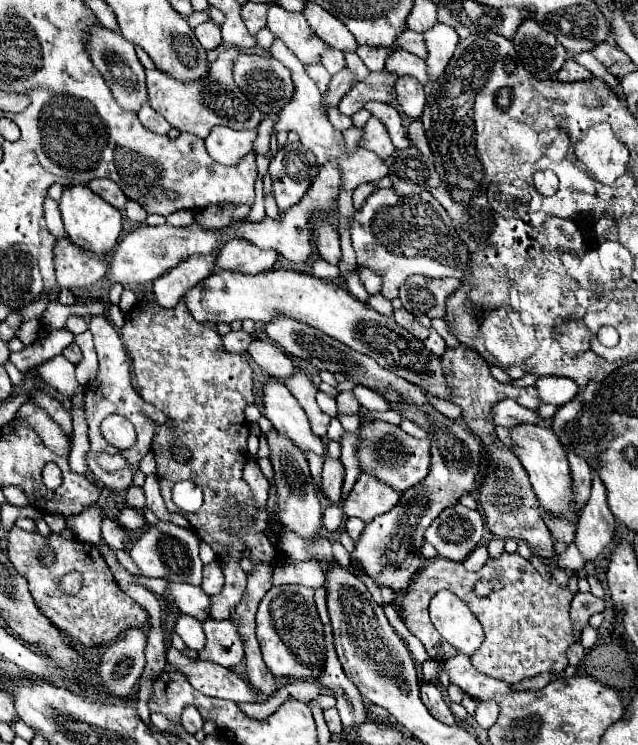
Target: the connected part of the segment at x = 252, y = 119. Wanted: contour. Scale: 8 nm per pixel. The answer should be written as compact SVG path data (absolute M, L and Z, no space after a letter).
M222 45L222 51L218 59L210 65L210 71L206 77L196 81L178 81L158 69L146 71L146 85L148 85L148 103L152 109L156 109L172 127L178 131L192 133L200 139L206 139L210 129L214 125L226 125L230 129L256 129L262 121L262 113L248 101L246 95L240 93L240 89L234 85L232 77L232 65L234 57L240 53L256 53L256 49L238 49L232 45Z

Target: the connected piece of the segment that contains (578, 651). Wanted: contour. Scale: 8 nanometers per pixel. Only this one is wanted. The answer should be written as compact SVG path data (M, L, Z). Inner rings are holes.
M574 643L574 645L570 645L570 647L568 647L566 655L568 655L570 665L580 665L580 661L582 661L582 659L584 659L584 655L586 655L586 649L584 649L580 643Z

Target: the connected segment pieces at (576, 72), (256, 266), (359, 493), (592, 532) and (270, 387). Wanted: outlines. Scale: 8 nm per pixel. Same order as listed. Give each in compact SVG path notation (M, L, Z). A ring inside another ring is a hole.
M568 59L558 73L558 81L584 81L584 79L590 79L590 73L574 59Z
M234 237L228 241L226 247L220 249L216 263L222 269L258 275L258 273L270 271L276 259L278 259L278 253L274 253L272 249L258 249L254 243Z
M362 473L348 499L344 501L342 511L348 517L360 517L364 523L370 523L376 515L388 513L398 501L400 493L390 489L384 481Z
M592 471L592 495L580 515L574 543L586 561L592 561L608 547L614 531L616 519L606 501L606 487L598 477L598 471Z
M270 379L268 385L264 385L264 417L270 419L280 435L294 441L300 451L312 451L324 457L322 439L312 433L304 409L286 385L276 379Z

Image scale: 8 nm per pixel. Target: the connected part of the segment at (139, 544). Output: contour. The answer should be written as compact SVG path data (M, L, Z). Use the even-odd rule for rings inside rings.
M158 521L158 525L148 527L140 539L130 547L130 557L144 577L162 577L176 583L200 585L202 581L202 561L198 557L198 535L192 529L178 527L168 521Z

